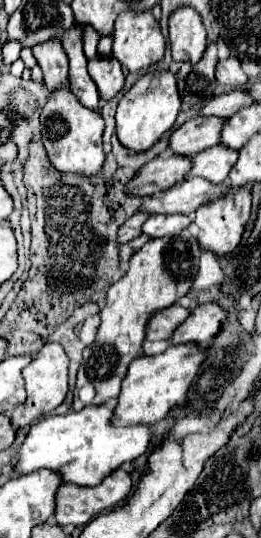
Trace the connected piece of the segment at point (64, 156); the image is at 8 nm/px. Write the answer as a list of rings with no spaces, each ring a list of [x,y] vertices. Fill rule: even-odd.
[[[60,88],[54,92],[40,112],[42,124],[42,142],[48,152],[52,166],[60,172],[72,172],[86,178],[96,176],[104,166],[102,152],[102,134],[104,134],[104,118],[96,112],[80,104],[80,100],[68,90]]]

